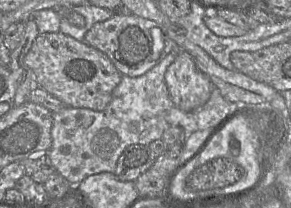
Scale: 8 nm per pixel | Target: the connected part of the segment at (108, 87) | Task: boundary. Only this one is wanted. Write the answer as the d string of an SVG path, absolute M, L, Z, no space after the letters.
M61 32L39 34L24 61L39 87L72 108L103 111L122 79L104 53Z

